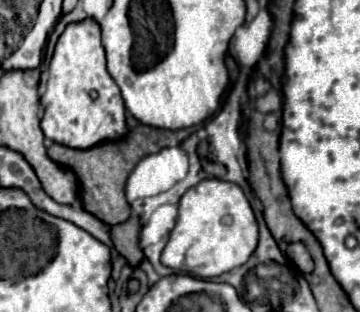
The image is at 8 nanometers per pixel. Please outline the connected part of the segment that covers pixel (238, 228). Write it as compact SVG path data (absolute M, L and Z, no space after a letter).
M216 178L202 180L198 186L186 190L186 194L180 198L178 220L162 252L162 264L174 270L194 274L198 278L214 278L224 272L230 272L232 268L242 266L250 258L250 254L256 250L256 242L258 242L258 224L242 188L238 184L216 180Z

